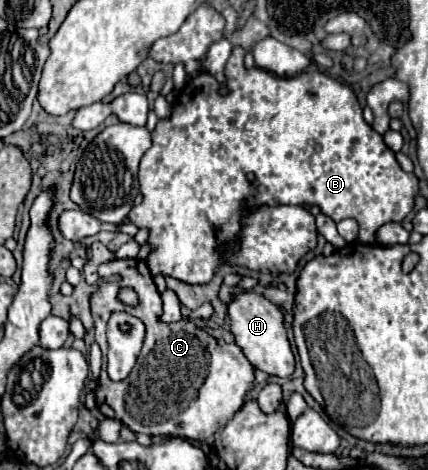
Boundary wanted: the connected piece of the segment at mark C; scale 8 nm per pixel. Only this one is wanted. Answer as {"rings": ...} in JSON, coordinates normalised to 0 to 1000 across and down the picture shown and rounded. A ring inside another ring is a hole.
{"rings":[[[266,551],[238,560],[229,568],[229,581],[238,589],[280,585],[280,598],[248,598],[243,606],[229,606],[210,628],[210,653],[224,691],[224,730],[231,732],[241,757],[234,811],[220,832],[234,879],[243,887],[285,896],[313,921],[336,921],[350,930],[383,926],[444,938],[481,938],[500,921],[519,917],[523,904],[542,891],[542,883],[565,866],[570,845],[584,832],[593,806],[593,781],[575,768],[570,751],[547,730],[509,726],[435,679],[421,679],[416,687],[369,687],[369,674],[379,666],[379,636],[336,555]],[[280,611],[308,611],[322,623],[327,649],[318,657],[294,653],[271,636]],[[266,662],[294,662],[332,679],[332,687],[341,691],[341,721],[322,760],[322,785],[313,785],[290,811],[276,815],[252,802],[248,764],[248,687]],[[425,785],[463,785],[481,789],[481,798],[435,798],[435,806],[421,811]],[[388,815],[397,815],[397,823],[388,823]]]}

